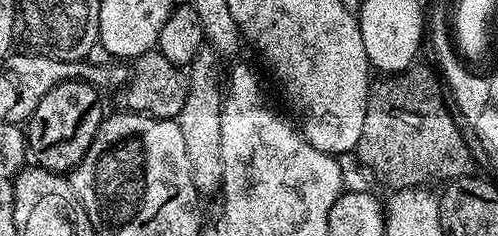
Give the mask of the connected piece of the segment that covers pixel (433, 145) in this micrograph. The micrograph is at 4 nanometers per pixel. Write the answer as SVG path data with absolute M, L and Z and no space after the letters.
M414 63L381 79L385 81L372 82L367 115L363 119L363 135L355 156L374 182L382 181L390 185L390 190L421 187L429 183L425 181L445 183L474 172L469 145L461 134L462 126L456 116L453 118L449 114L450 102L442 78L434 73L427 66Z

